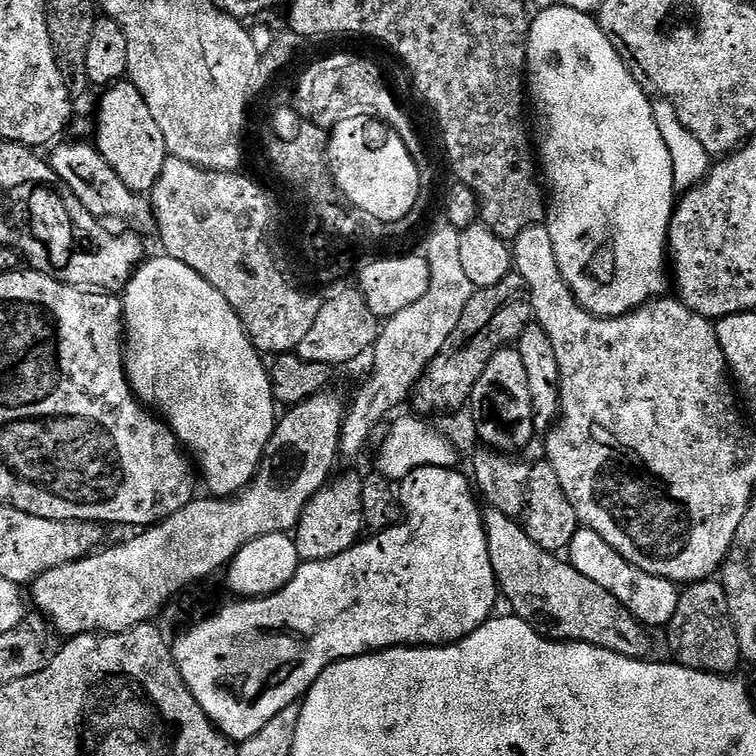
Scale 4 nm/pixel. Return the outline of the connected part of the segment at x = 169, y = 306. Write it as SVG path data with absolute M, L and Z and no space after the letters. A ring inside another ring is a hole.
M167 254L159 255L154 257L153 260L151 258L145 259L122 289L124 334L126 337L124 342L124 369L136 399L163 417L172 433L176 435L176 439L187 449L191 459L198 465L198 472L203 483L205 480L208 483L209 490L212 491L209 493L216 498L235 496L256 477L256 469L260 467L266 446L276 429L278 405L272 393L268 368L266 364L260 361L263 360L261 353L257 352L248 335L244 333L242 322L234 314L234 310L228 305L226 298L222 298L222 294L218 294L218 290L214 290L214 286L210 286L210 282L206 282L206 278L202 278L194 270L190 270L190 266L186 266L186 262L178 262L173 256Z

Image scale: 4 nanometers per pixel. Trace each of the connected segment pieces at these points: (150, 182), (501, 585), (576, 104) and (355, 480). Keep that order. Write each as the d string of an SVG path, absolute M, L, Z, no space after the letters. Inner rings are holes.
M117 82L107 89L108 92L100 100L100 109L96 112L96 148L110 162L110 170L130 186L132 192L151 193L163 164L170 157L166 138L162 138L162 129L154 122L154 114L150 114L150 106L146 106L146 98L131 82Z
M491 506L483 509L484 527L488 529L490 562L496 571L499 591L508 599L511 611L525 620L541 636L550 640L567 640L573 644L589 644L631 660L643 660L652 648L649 629L614 598L598 582L590 582L555 552L542 550L524 533L513 517Z
M554 6L539 9L531 17L528 26L526 92L530 97L531 107L532 104L536 107L536 120L540 123L538 164L550 193L550 199L546 204L546 227L550 234L550 242L554 242L554 258L558 258L558 270L562 270L562 278L568 283L568 289L576 295L576 301L587 312L593 312L596 316L625 316L635 308L645 307L649 302L663 297L664 287L667 284L669 287L670 284L670 276L666 271L666 261L670 256L668 227L672 221L672 209L675 208L678 199L678 189L674 182L674 162L670 158L670 150L666 150L662 130L658 130L658 122L654 122L653 101L648 100L649 93L645 85L634 75L620 49L615 48L610 37L600 29L599 19L595 15L566 6Z
M342 472L333 475L324 488L318 490L318 494L314 494L314 498L310 498L298 526L294 529L296 549L301 561L318 562L326 558L334 558L353 548L365 535L365 481L360 480L360 476L356 472Z

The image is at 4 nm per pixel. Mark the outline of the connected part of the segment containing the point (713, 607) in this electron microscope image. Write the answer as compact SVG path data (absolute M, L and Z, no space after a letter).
M709 578L697 580L695 584L687 585L681 591L678 598L678 610L666 629L668 635L668 648L673 652L675 663L684 668L709 672L715 676L732 676L735 668L742 664L740 659L740 647L738 646L738 634L734 630L734 622L730 622L730 614L726 606L726 594L719 579Z

